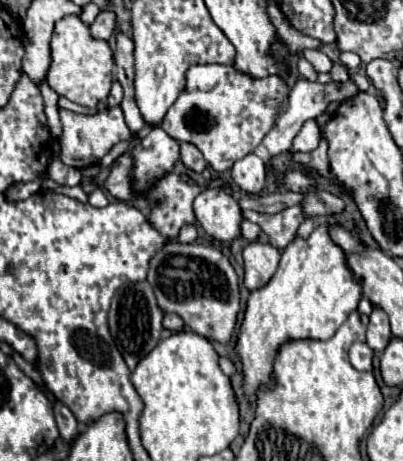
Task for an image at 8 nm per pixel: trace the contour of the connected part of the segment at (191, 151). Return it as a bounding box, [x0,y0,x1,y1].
[180,143,206,173]

